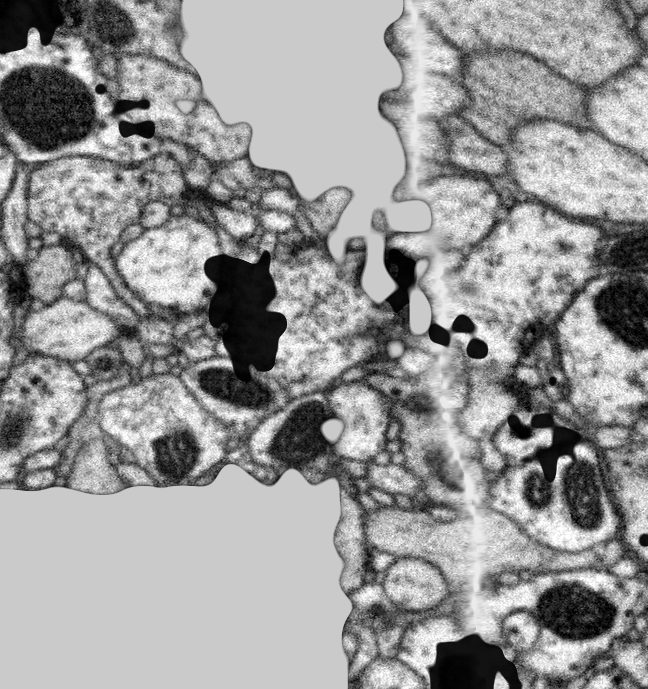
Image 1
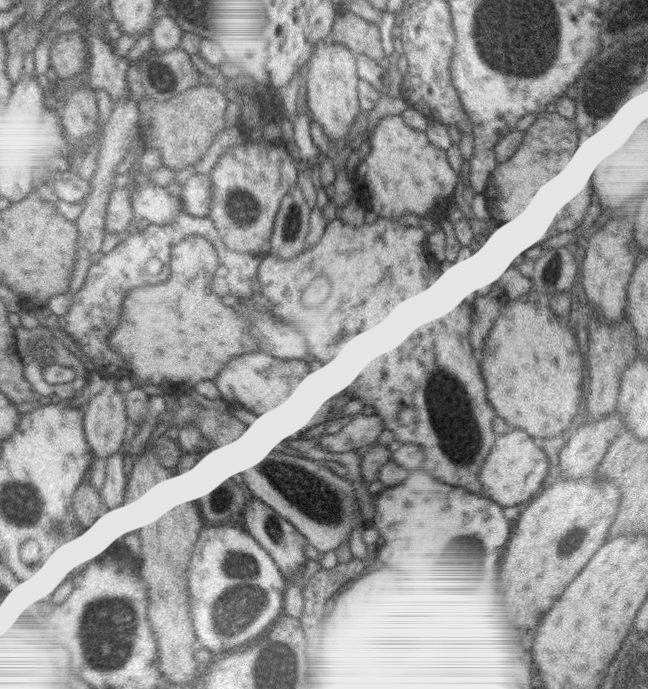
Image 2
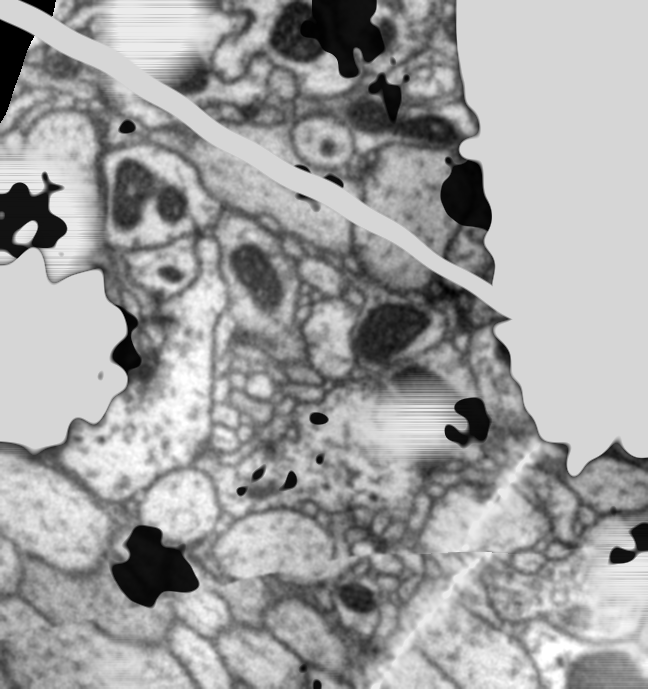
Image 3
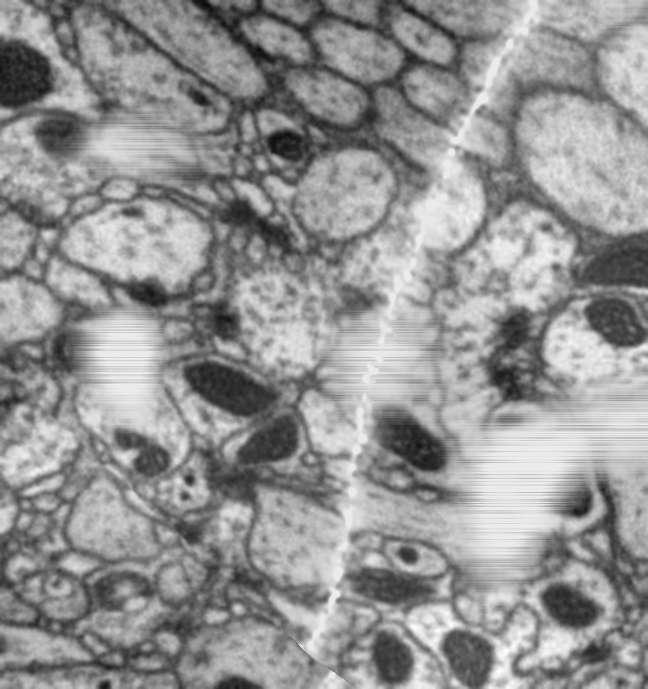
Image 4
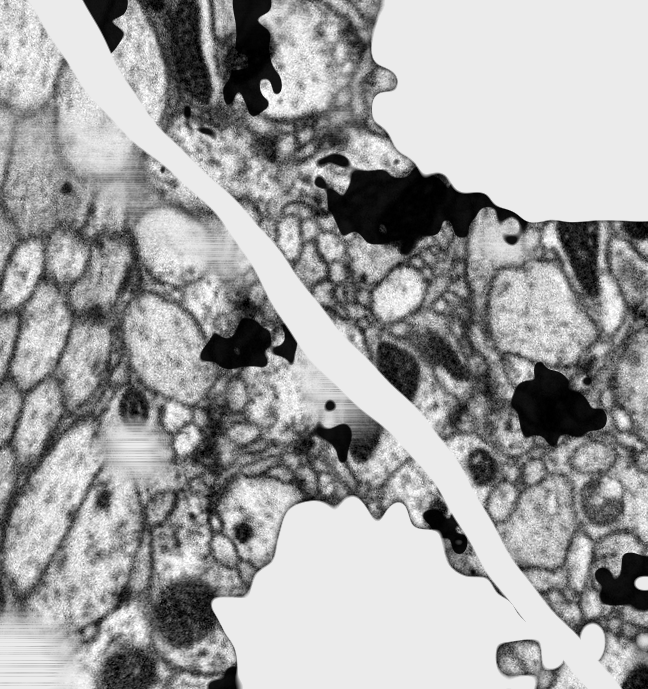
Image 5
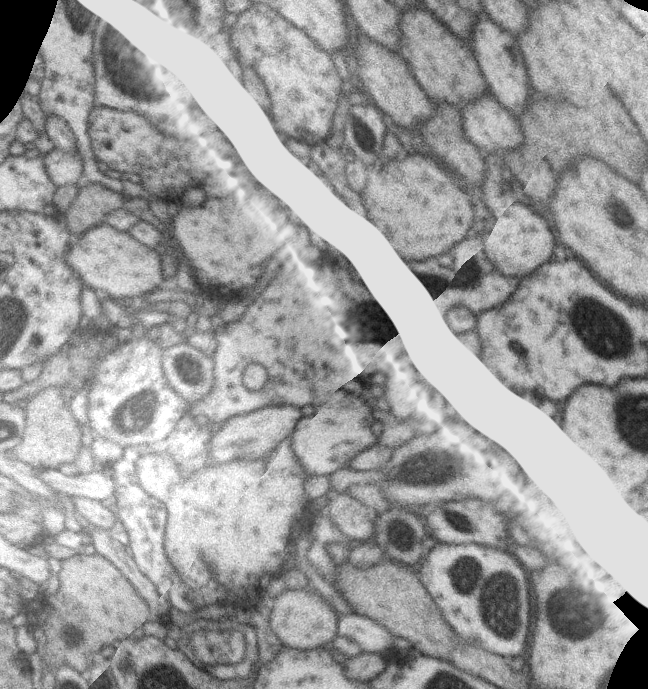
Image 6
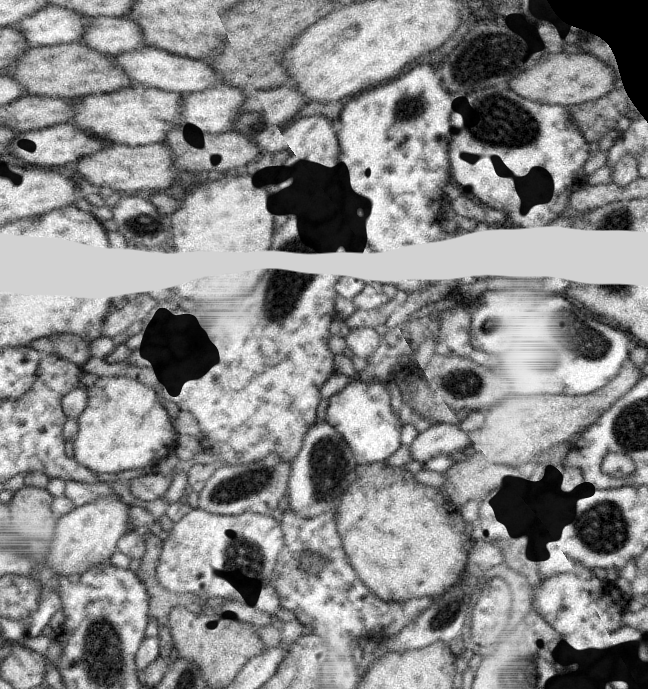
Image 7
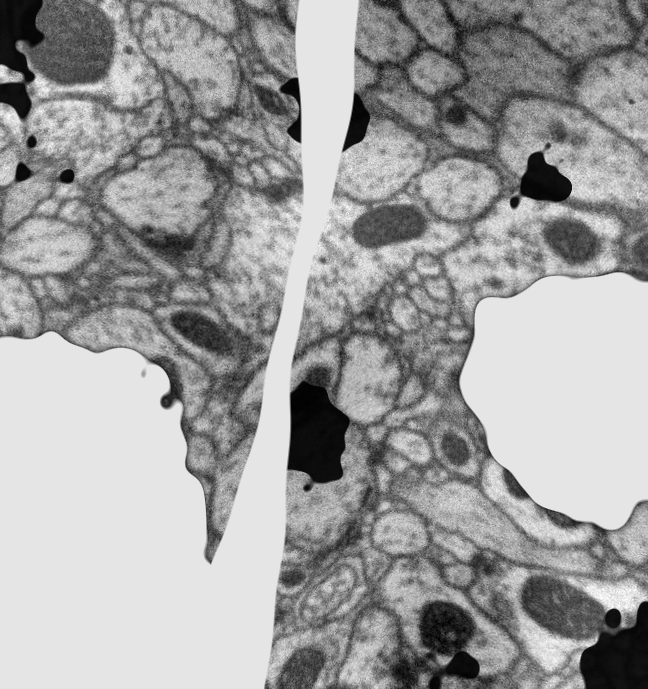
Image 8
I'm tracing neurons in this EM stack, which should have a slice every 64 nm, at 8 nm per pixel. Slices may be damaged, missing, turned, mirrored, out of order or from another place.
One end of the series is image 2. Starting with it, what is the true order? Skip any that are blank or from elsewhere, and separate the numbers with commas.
2, 6, 8, 7, 1, 3, 4, 5

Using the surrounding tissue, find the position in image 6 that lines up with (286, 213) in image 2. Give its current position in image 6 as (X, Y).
(173, 370)

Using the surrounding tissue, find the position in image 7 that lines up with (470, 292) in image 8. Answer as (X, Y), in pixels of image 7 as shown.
(383, 225)

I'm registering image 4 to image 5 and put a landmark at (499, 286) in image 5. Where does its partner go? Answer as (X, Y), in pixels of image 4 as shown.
(329, 519)

